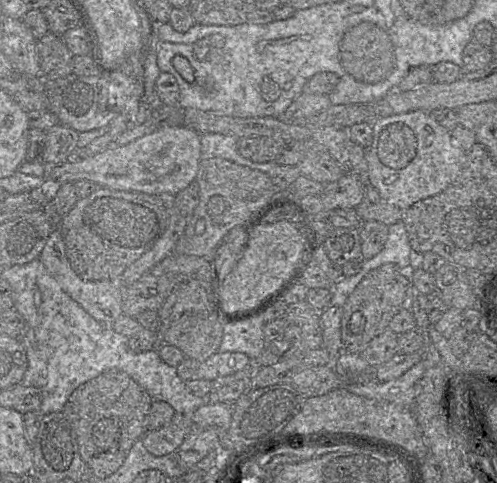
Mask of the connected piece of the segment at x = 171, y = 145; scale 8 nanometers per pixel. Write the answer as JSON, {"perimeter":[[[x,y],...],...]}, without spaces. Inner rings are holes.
{"perimeter":[[[163,127],[126,145],[109,146],[87,158],[46,164],[43,175],[46,182],[41,187],[53,191],[61,183],[85,179],[114,190],[173,197],[196,180],[202,159],[200,138],[201,134],[192,128]]]}

